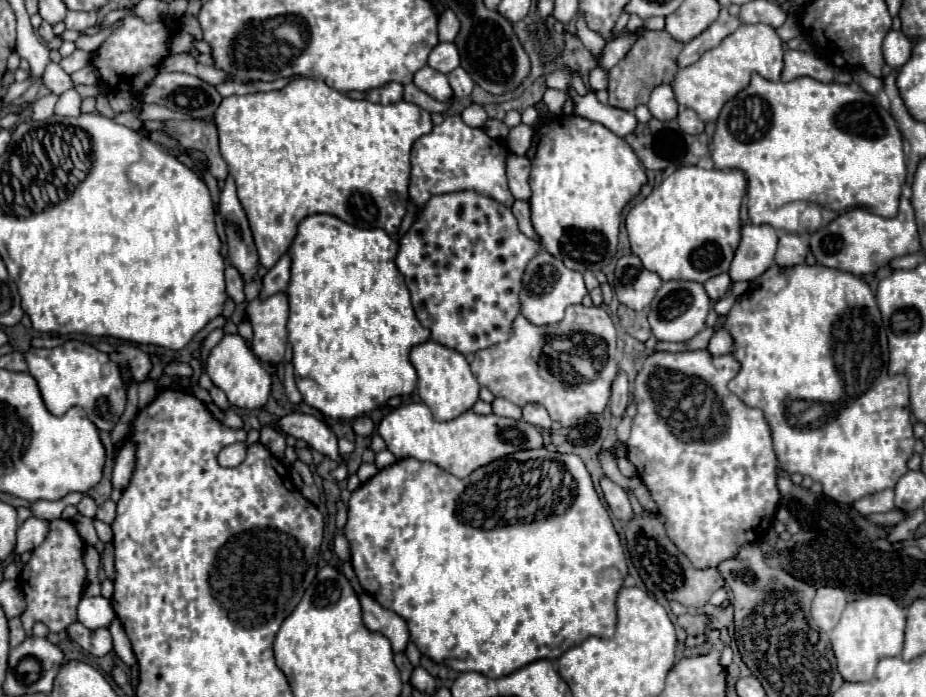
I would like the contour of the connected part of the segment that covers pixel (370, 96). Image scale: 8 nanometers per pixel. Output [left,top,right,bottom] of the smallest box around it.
[367,84,403,104]

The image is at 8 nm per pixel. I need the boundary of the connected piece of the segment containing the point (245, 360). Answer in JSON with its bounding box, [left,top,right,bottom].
[205,334,271,410]

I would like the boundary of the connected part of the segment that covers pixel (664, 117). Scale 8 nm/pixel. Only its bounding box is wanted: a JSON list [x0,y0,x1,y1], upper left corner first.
[647,84,677,122]

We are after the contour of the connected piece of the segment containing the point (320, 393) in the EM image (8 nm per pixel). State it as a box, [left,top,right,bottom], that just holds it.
[285,214,429,420]

